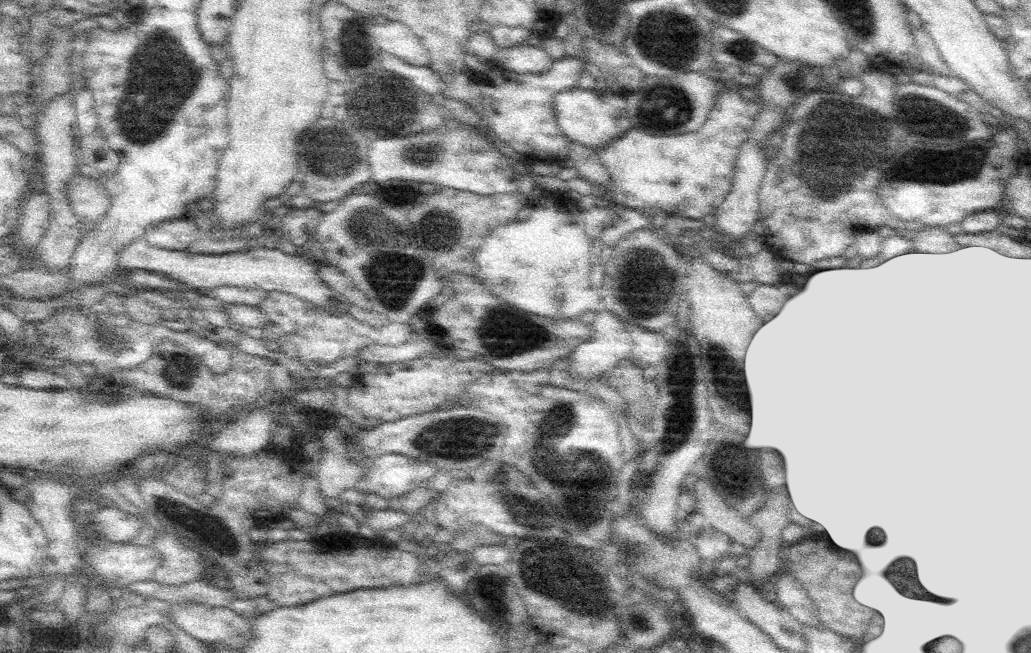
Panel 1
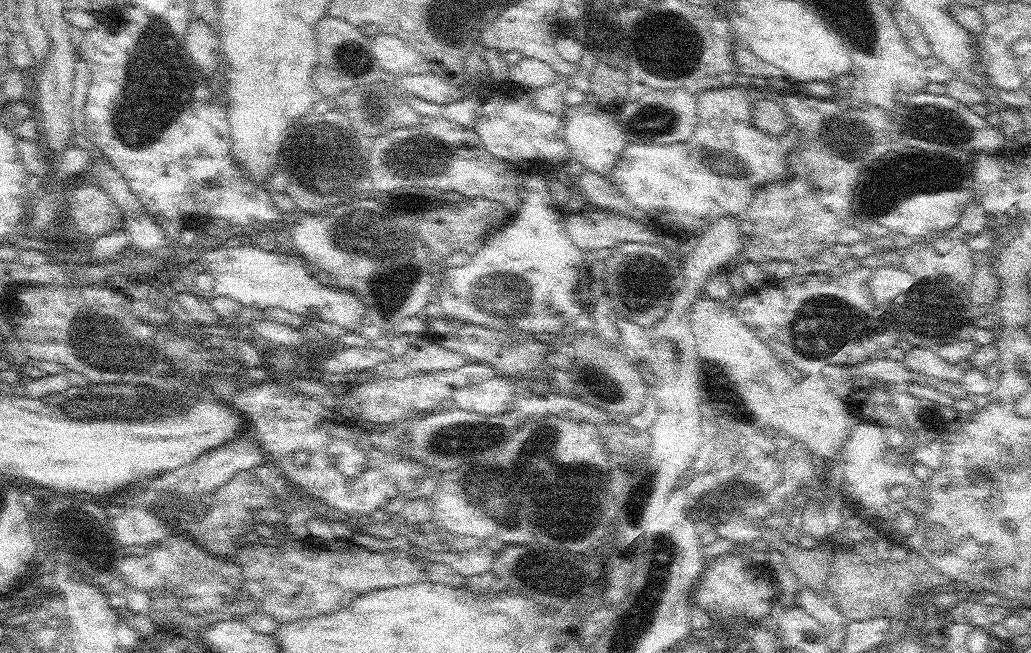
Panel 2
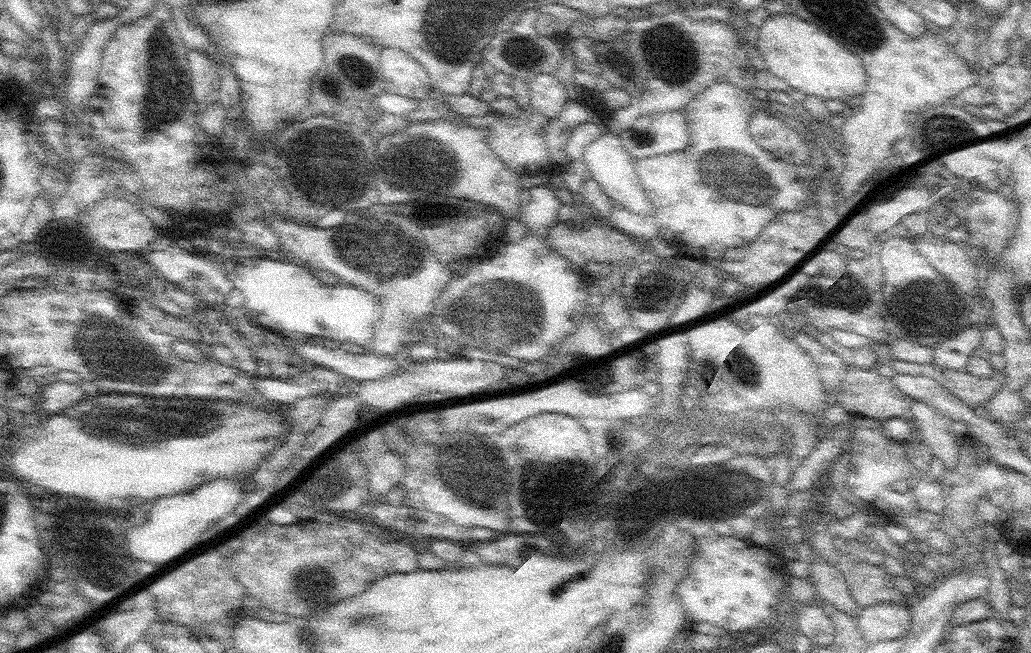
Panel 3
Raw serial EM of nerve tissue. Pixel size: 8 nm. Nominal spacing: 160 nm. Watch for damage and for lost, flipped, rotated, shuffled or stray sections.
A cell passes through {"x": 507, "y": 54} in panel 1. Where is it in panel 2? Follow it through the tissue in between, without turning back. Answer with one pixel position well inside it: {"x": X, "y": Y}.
{"x": 531, "y": 73}

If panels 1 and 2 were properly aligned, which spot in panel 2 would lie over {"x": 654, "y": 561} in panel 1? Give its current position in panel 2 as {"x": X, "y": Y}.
{"x": 662, "y": 554}

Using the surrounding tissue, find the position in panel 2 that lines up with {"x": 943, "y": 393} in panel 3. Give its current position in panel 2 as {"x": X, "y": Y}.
{"x": 943, "y": 401}

